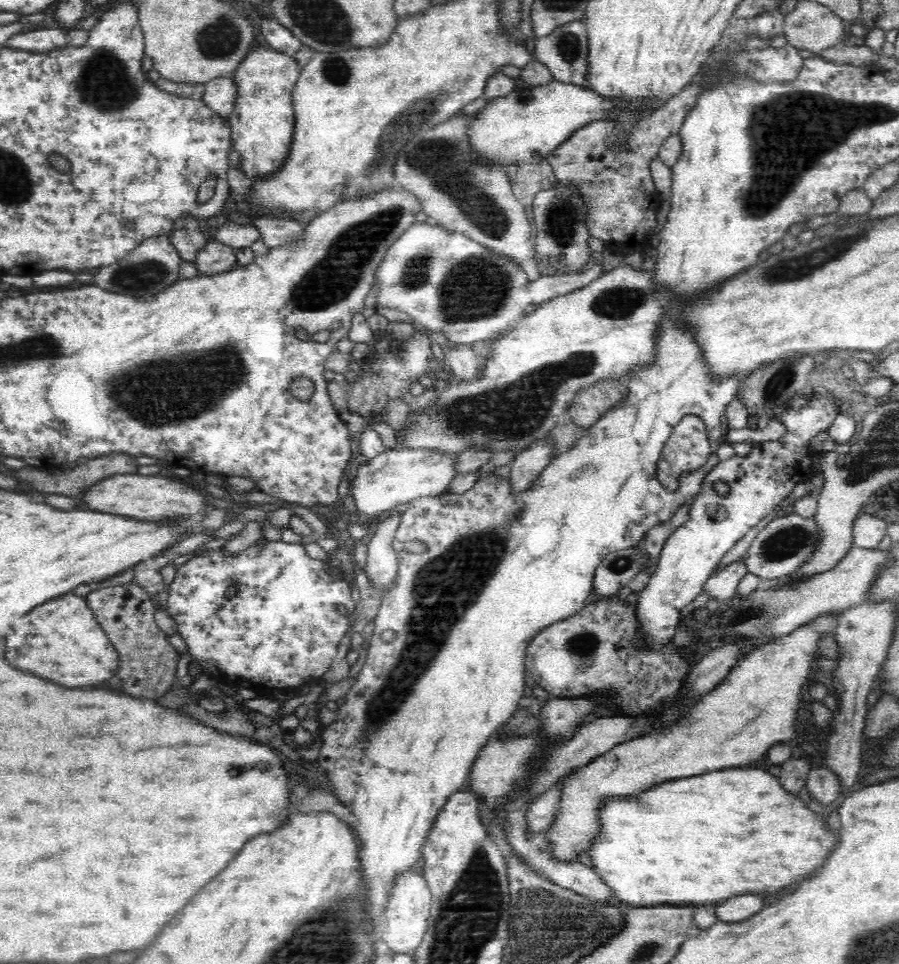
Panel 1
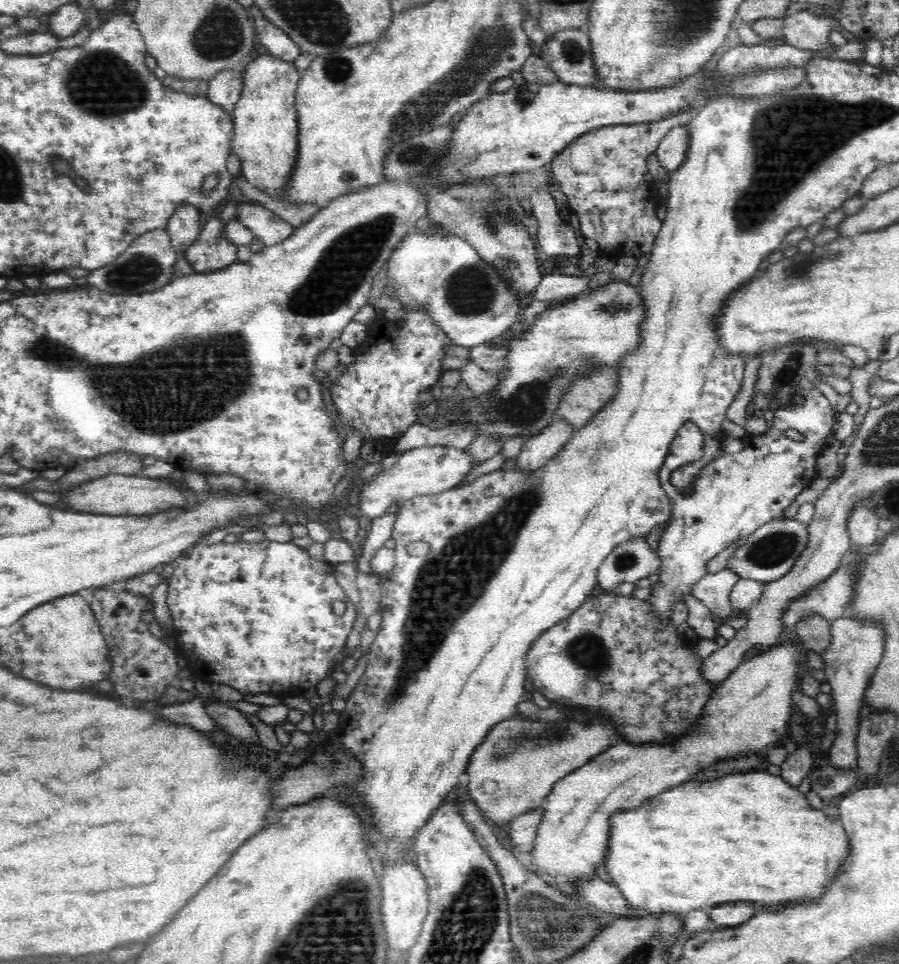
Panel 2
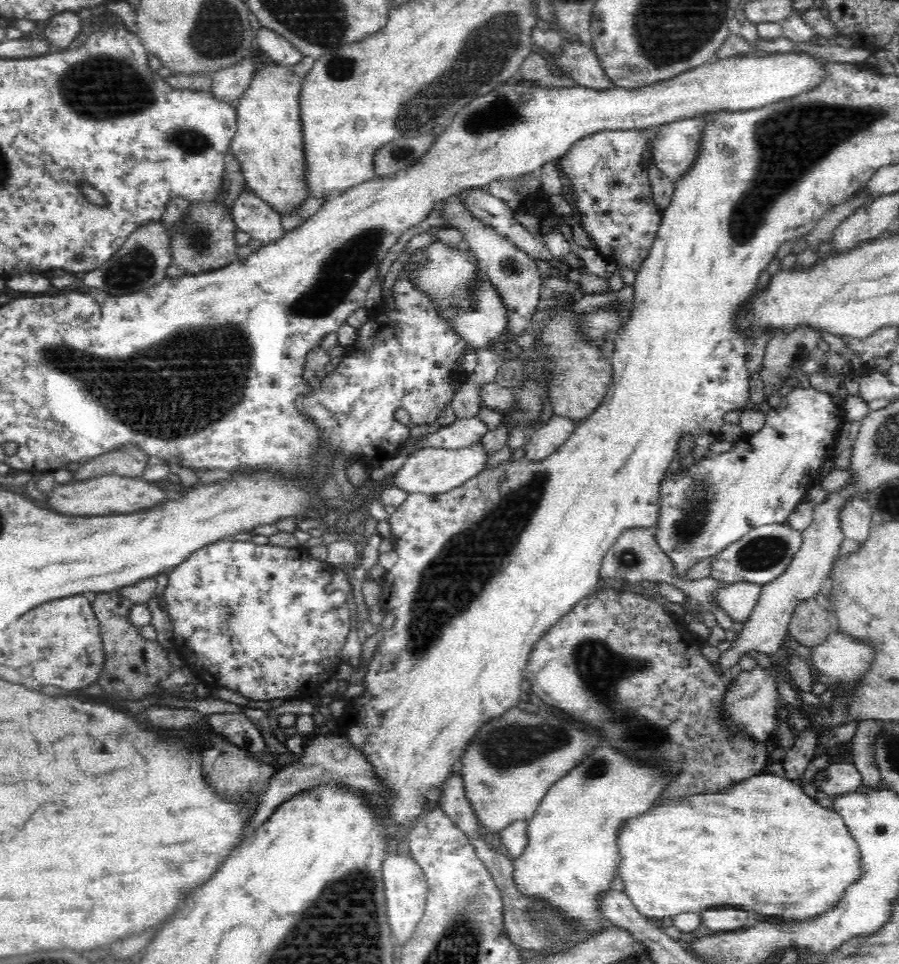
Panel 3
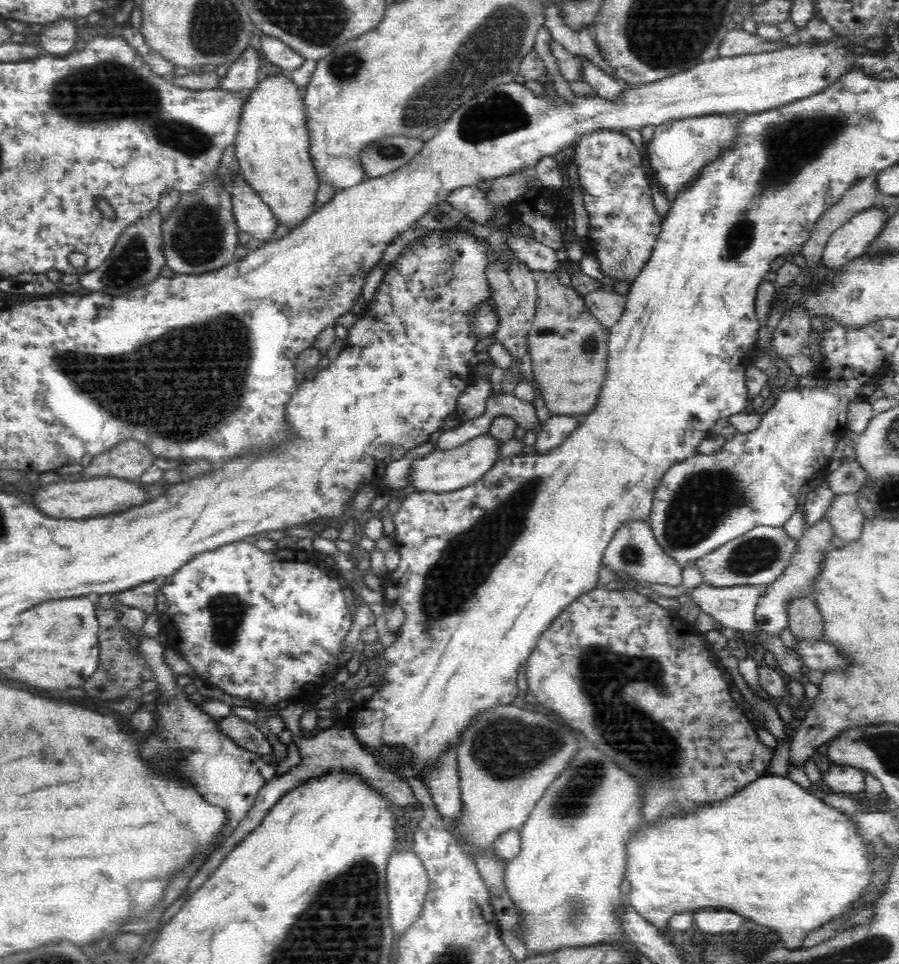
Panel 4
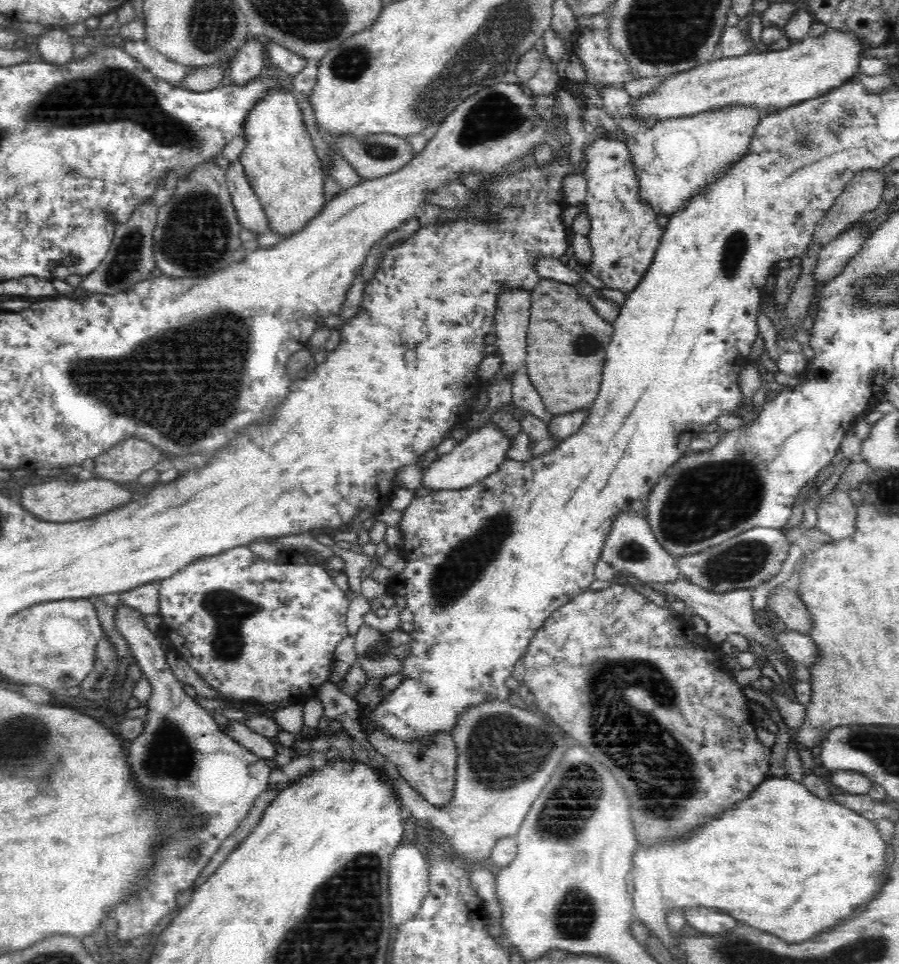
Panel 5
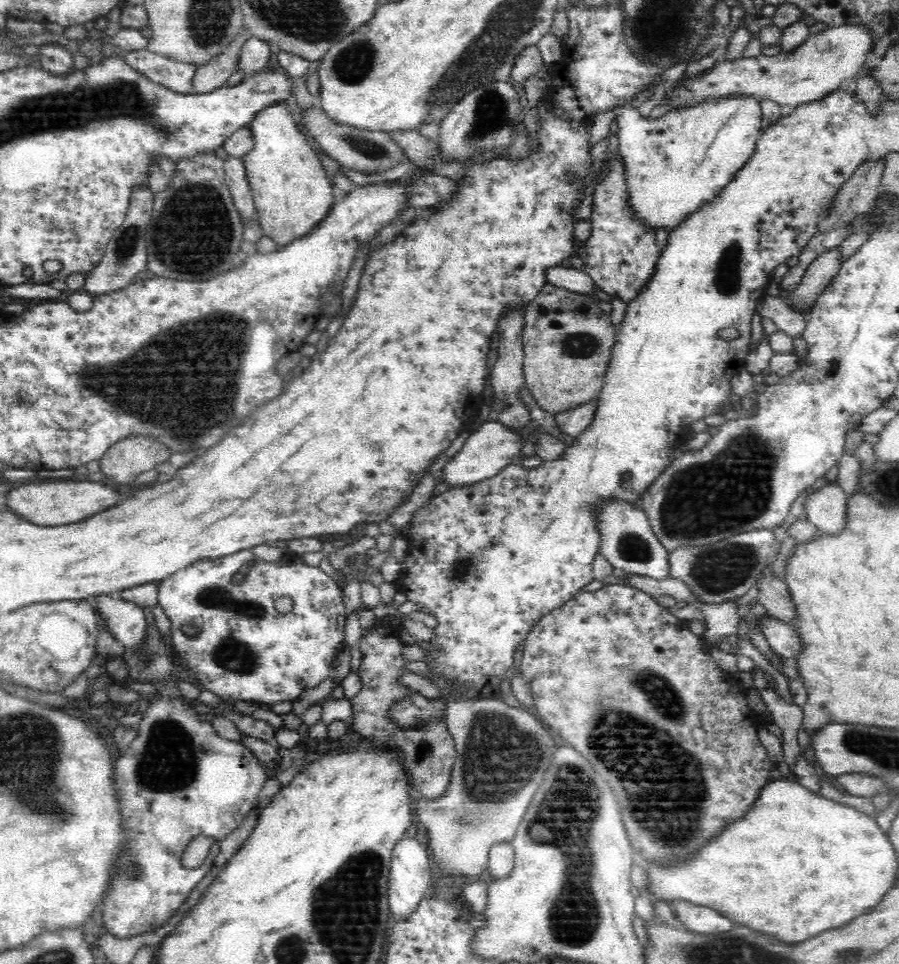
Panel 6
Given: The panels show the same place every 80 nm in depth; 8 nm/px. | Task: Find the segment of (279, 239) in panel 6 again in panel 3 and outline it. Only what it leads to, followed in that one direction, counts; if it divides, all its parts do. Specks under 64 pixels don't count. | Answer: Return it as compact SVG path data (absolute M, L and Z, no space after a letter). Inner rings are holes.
M266 63L236 102L237 132L230 151L241 164L245 186L278 214L296 211L310 198L305 161L305 130L301 123L302 83L288 66Z

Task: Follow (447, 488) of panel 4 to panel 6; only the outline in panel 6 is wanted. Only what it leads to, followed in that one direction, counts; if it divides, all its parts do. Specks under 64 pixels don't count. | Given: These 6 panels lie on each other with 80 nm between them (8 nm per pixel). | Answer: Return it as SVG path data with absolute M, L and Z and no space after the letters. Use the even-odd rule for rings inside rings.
M491 418L473 432L470 432L469 437L466 439L462 448L453 456L453 459L447 458L447 463L443 466L441 478L440 480L436 480L436 483L442 482L442 484L450 484L454 487L458 485L474 484L496 476L504 467L509 466L510 462L512 462L512 458L520 452L522 444L524 444L524 442L522 442L522 436L520 436L520 434L508 430L505 424Z

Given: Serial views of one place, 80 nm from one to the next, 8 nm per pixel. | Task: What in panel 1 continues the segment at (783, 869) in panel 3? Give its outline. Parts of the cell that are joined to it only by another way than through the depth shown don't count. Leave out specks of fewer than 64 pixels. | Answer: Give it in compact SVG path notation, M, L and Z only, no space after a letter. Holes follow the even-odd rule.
M745 766L742 769L729 768L704 773L690 780L678 780L678 784L662 784L658 792L650 792L650 796L642 796L642 800L628 800L626 804L610 804L610 808L601 808L600 819L602 820L600 840L589 852L592 857L590 860L592 868L612 888L614 900L622 905L628 904L634 907L692 906L698 908L714 900L724 901L724 898L732 899L740 895L758 895L761 898L766 894L776 894L790 884L800 884L808 880L814 874L814 870L818 870L825 863L838 840L836 834L824 826L822 818L810 812L796 793L782 787L779 777L758 768Z

